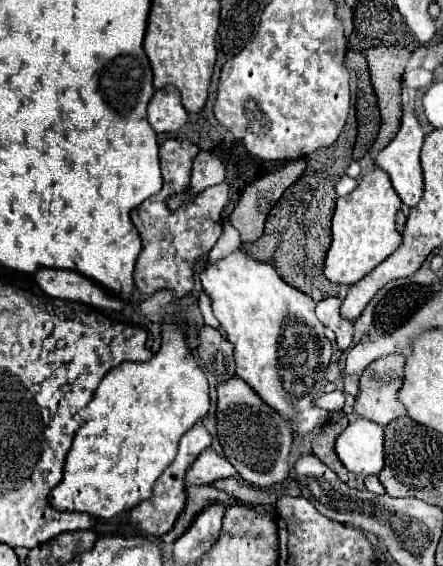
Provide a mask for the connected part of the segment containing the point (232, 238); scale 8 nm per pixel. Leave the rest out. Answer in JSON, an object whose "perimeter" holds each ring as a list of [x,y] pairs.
{"perimeter":[[[224,224],[224,232],[222,232],[220,240],[216,242],[216,246],[210,250],[206,264],[208,264],[208,262],[218,262],[218,260],[224,258],[226,254],[238,250],[238,246],[240,246],[240,234],[238,234],[230,224]]]}

